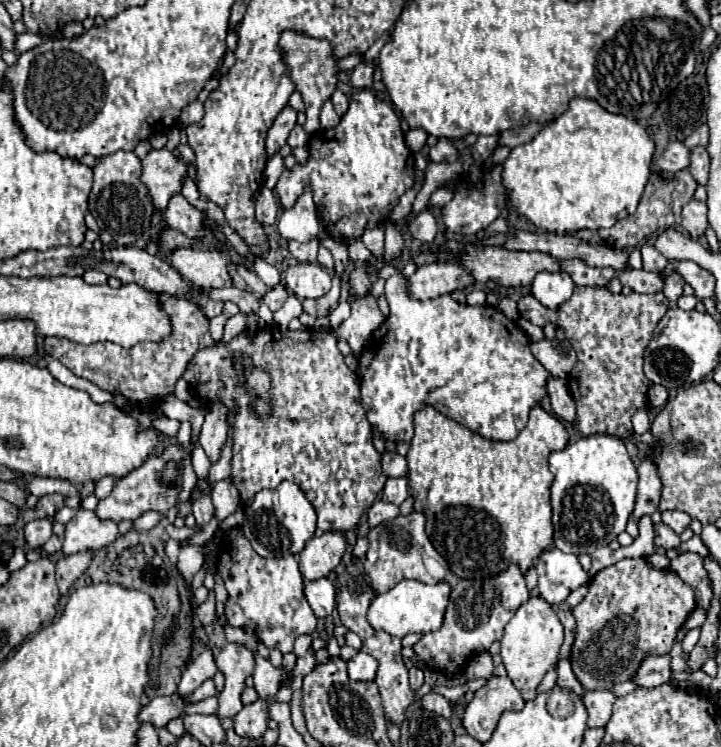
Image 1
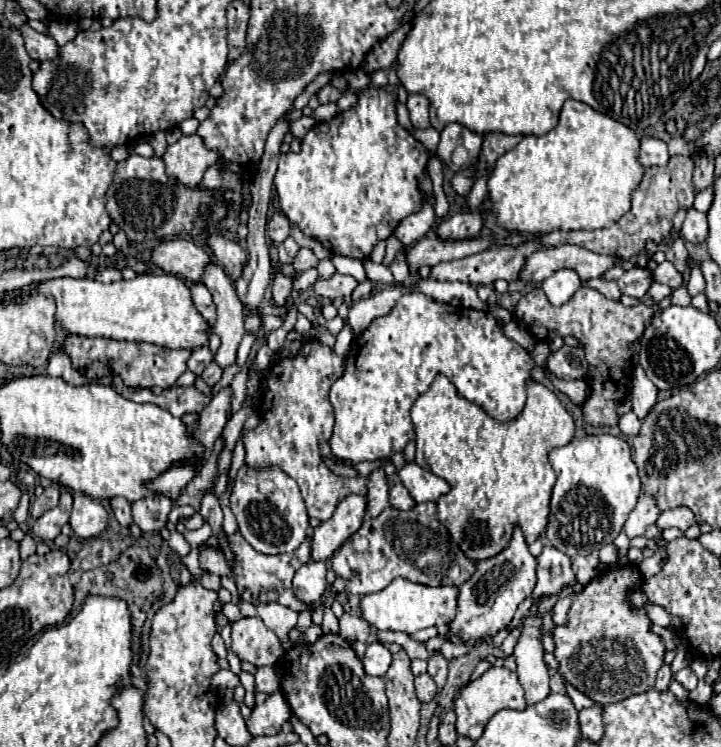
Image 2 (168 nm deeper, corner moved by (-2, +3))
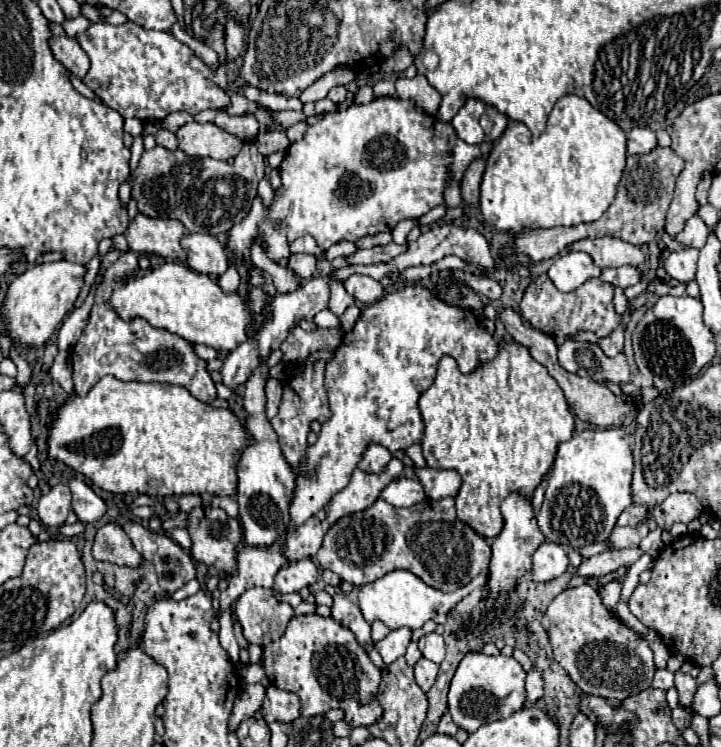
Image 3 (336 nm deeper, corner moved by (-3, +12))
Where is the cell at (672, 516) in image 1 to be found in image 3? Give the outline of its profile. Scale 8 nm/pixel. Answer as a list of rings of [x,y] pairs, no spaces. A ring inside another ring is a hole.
[[[677,492],[667,496],[659,506],[655,506],[651,514],[659,524],[659,528],[669,530],[671,524],[675,522],[689,524],[693,518],[697,518],[701,514],[701,504],[693,494]]]

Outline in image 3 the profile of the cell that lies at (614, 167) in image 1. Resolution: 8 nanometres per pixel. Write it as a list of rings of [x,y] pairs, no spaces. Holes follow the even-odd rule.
[[[567,94],[553,106],[547,130],[541,136],[533,136],[525,124],[513,122],[499,142],[493,144],[487,158],[487,170],[481,180],[481,214],[489,224],[503,232],[519,232],[525,226],[551,228],[599,220],[609,204],[613,204],[617,184],[625,170],[625,158],[627,134],[619,124],[593,108],[585,98]]]

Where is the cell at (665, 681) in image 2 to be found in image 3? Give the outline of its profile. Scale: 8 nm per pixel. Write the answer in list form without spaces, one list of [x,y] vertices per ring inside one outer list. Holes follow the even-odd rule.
[[[659,668],[655,672],[655,678],[653,678],[653,688],[661,688],[661,690],[669,690],[673,686],[673,674],[667,670],[667,668]]]

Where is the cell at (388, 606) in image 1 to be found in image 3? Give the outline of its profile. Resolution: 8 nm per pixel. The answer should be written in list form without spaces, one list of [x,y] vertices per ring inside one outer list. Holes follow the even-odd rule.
[[[393,570],[393,572],[385,574],[383,578],[371,582],[371,584],[365,584],[359,590],[359,608],[363,612],[363,618],[369,624],[373,620],[383,620],[391,630],[397,630],[397,628],[403,628],[403,626],[415,630],[415,628],[421,628],[427,620],[435,618],[437,614],[447,614],[469,592],[485,585],[487,574],[487,571],[480,573],[465,588],[457,588],[457,592],[441,592],[437,588],[427,586],[421,578],[413,576],[407,570]]]

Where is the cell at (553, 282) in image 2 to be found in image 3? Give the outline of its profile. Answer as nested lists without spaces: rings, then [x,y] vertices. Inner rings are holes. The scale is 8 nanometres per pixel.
[[[567,252],[555,258],[547,276],[551,278],[557,290],[571,292],[579,288],[583,282],[587,282],[589,278],[601,276],[601,268],[595,270],[591,256],[585,252]]]

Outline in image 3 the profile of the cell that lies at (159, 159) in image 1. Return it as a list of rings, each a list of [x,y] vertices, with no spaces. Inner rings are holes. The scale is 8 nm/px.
[[[189,122],[177,130],[179,150],[183,150],[187,156],[197,158],[215,158],[215,160],[229,160],[235,158],[237,152],[243,146],[243,140],[237,136],[217,128],[215,124],[197,124]]]

